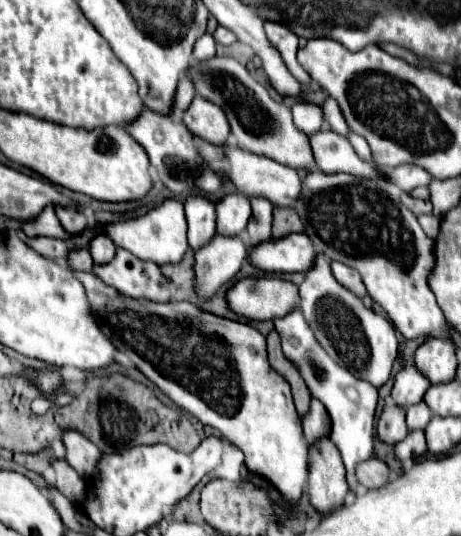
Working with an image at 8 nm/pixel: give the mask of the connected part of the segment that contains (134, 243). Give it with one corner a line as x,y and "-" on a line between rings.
167,199
165,203
161,203
159,207
155,207
153,211
149,211
143,217
123,221
123,223
109,223
109,225
105,225
105,233
119,247
131,251
135,257
139,257
143,261
155,261
157,265
179,263
189,249
189,245
187,245
187,221
185,221
183,205
175,199

